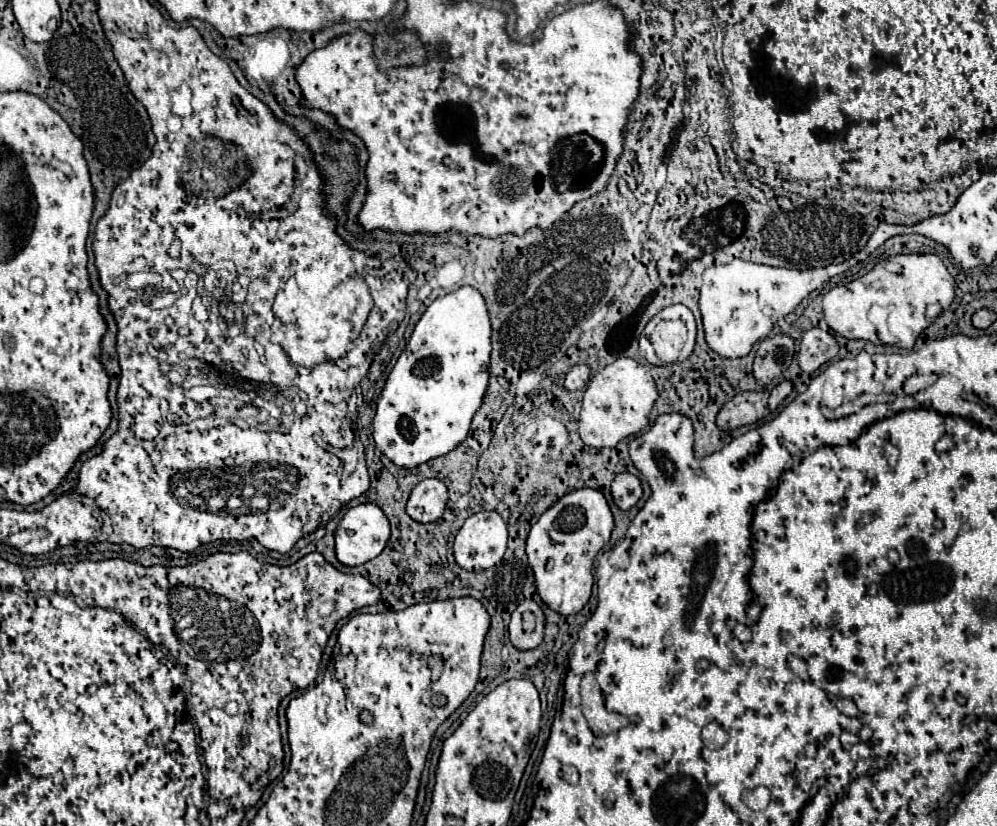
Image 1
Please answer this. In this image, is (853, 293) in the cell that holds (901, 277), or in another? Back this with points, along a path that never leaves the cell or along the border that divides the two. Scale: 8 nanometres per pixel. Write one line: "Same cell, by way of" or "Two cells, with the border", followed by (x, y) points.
Same cell, by way of (881, 297)

